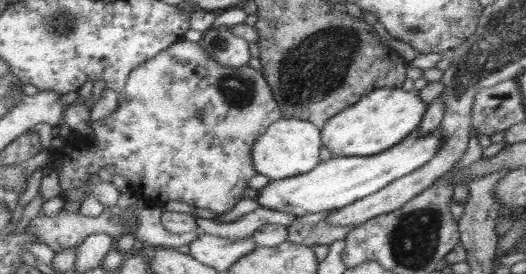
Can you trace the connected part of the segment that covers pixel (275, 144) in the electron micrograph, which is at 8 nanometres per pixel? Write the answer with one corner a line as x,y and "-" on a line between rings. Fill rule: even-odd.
282,118
280,121
267,127
259,139
255,139
251,147
253,166
259,174
271,180
288,179
304,175
312,171
321,162
321,131
313,123
299,119

